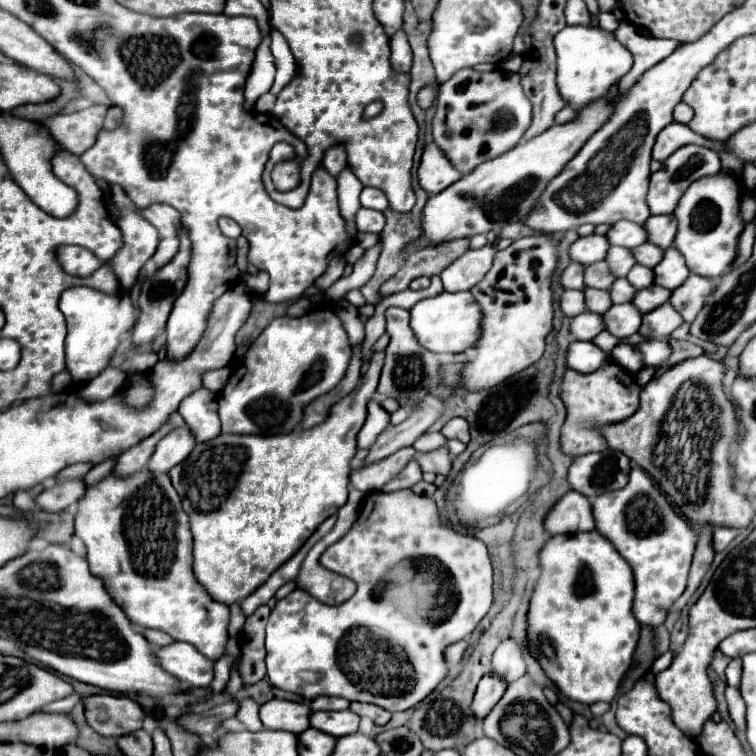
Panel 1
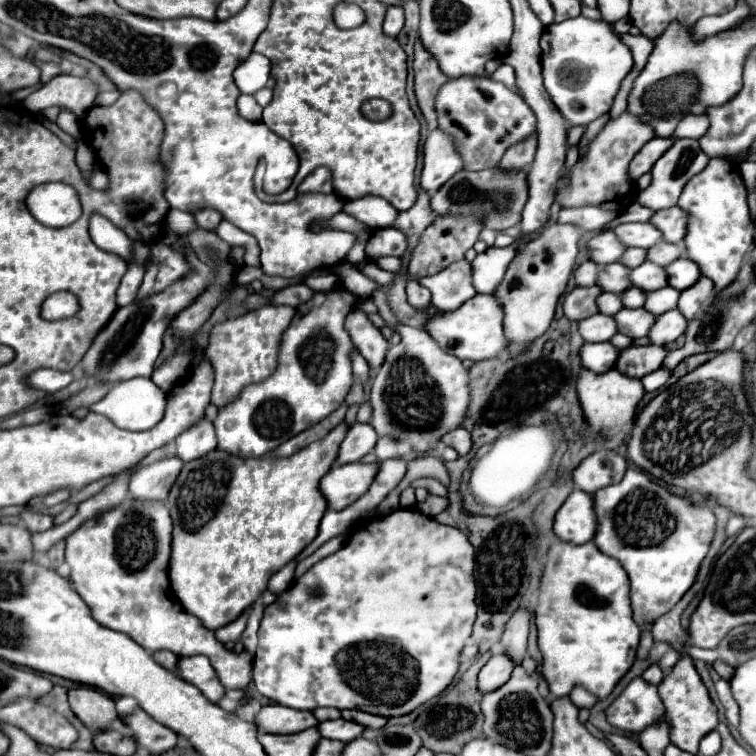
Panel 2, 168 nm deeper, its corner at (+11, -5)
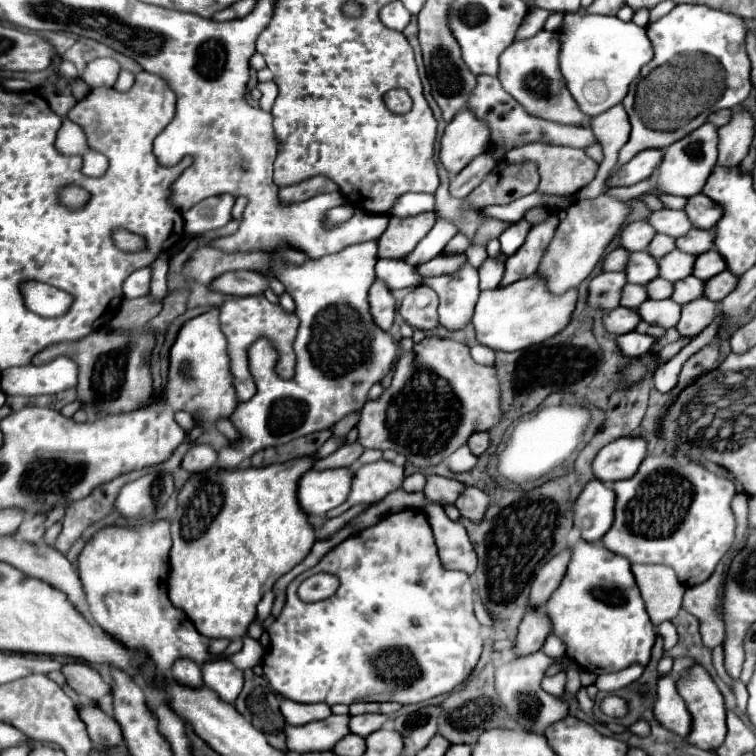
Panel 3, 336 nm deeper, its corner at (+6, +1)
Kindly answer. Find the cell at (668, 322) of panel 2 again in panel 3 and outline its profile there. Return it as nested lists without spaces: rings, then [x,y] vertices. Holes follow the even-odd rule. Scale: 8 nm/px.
[[[699,297],[681,307],[681,317],[679,317],[675,329],[683,337],[697,337],[713,321],[717,311],[719,309],[717,309],[715,301]]]

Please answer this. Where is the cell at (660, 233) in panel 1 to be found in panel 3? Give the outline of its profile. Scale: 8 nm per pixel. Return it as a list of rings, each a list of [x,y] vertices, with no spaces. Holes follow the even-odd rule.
[[[705,195],[689,197],[687,205],[683,209],[685,209],[689,221],[693,221],[693,227],[697,227],[697,229],[713,229],[721,217],[719,205],[713,203]]]

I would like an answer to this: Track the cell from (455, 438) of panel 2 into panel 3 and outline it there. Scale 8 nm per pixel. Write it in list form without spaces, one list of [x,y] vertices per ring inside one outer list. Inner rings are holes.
[[[471,433],[469,435],[469,441],[467,441],[467,447],[471,449],[473,455],[481,455],[489,445],[489,435],[487,433]]]

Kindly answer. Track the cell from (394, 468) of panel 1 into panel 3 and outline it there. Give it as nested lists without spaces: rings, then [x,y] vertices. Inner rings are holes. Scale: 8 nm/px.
[[[353,467],[307,471],[299,481],[299,503],[311,515],[325,515],[347,501],[353,485]]]

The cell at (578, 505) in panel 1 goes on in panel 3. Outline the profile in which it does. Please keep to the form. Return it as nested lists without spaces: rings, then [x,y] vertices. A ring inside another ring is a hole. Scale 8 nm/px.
[[[593,479],[585,485],[573,503],[573,525],[581,531],[585,541],[599,541],[609,531],[613,523],[613,505],[615,495],[605,483]]]

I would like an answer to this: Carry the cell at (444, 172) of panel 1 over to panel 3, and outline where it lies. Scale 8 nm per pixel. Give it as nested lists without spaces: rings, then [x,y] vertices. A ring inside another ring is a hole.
[[[461,111],[445,127],[441,137],[439,161],[449,175],[459,173],[471,159],[481,155],[489,147],[489,129],[477,121],[471,111]]]

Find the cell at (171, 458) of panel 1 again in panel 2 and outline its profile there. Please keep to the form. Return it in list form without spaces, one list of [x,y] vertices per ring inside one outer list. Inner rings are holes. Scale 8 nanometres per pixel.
[[[166,457],[154,465],[142,467],[132,475],[128,493],[140,501],[166,501],[174,481],[180,475],[184,463],[176,457]]]

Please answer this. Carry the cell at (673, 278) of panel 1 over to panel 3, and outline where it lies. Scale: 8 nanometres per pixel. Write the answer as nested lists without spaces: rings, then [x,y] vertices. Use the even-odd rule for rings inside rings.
[[[711,249],[711,251],[705,251],[705,253],[697,255],[697,261],[693,265],[693,275],[707,281],[707,279],[711,279],[713,275],[717,275],[717,273],[721,273],[725,269],[727,269],[727,265],[721,259],[721,255]]]

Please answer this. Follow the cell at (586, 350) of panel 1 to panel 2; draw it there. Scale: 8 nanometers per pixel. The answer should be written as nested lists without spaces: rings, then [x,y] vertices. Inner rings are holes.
[[[610,341],[608,343],[586,343],[580,351],[584,367],[592,371],[608,371],[614,367],[616,359],[620,357],[620,349],[614,347]]]

